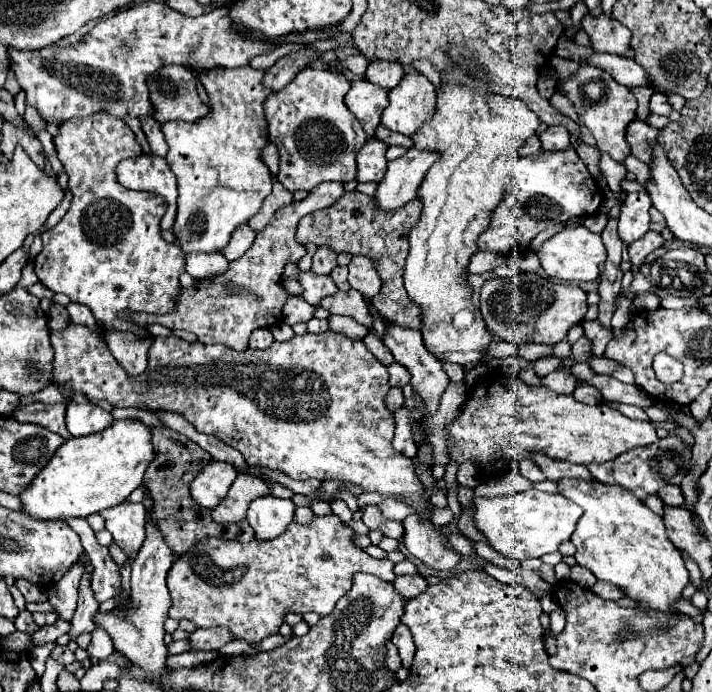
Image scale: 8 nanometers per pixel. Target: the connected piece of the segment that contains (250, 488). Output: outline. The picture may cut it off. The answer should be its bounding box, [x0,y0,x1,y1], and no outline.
[213,473,271,523]

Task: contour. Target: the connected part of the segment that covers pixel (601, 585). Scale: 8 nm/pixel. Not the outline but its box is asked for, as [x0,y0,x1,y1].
[593,581,625,601]

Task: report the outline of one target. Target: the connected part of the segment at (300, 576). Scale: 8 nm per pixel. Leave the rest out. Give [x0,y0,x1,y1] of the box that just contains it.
[167,515,395,643]

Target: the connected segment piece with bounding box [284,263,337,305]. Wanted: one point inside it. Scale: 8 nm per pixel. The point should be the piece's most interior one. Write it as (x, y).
(315, 287)

